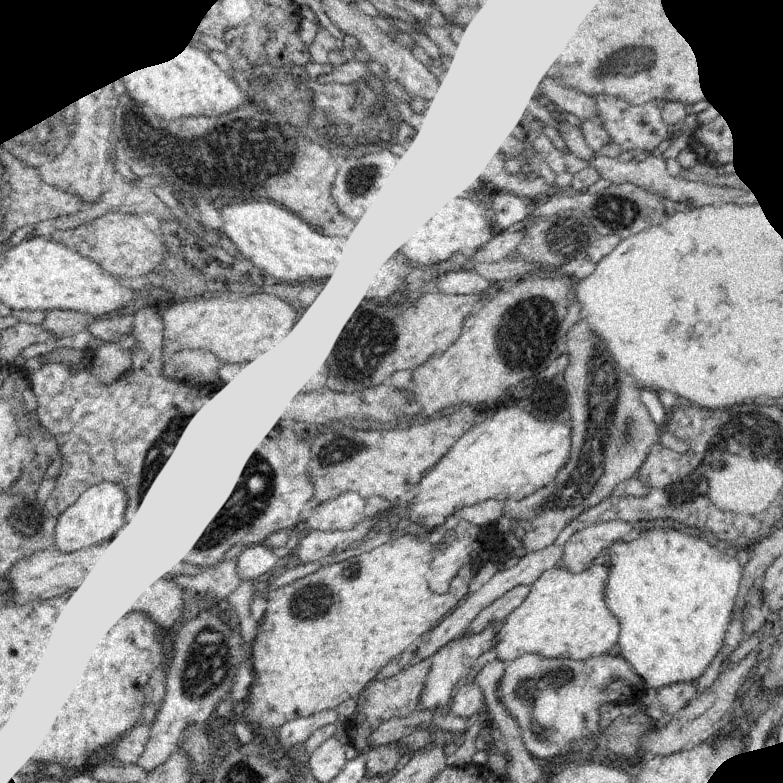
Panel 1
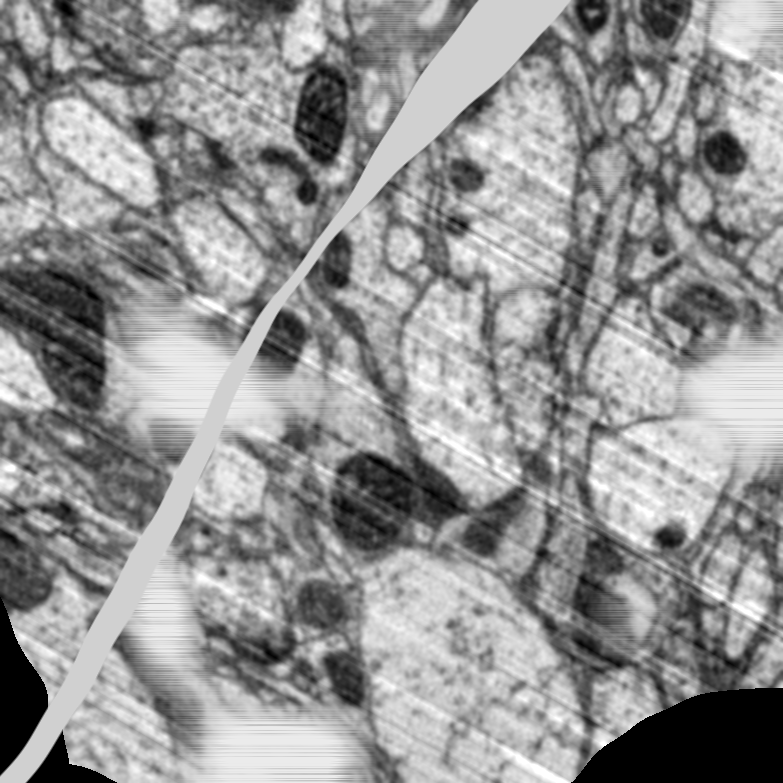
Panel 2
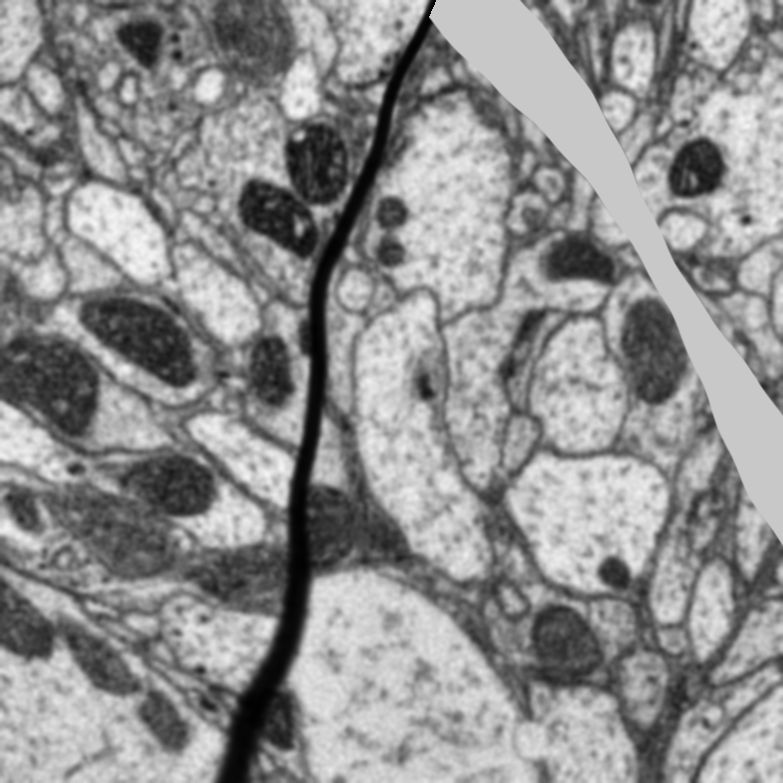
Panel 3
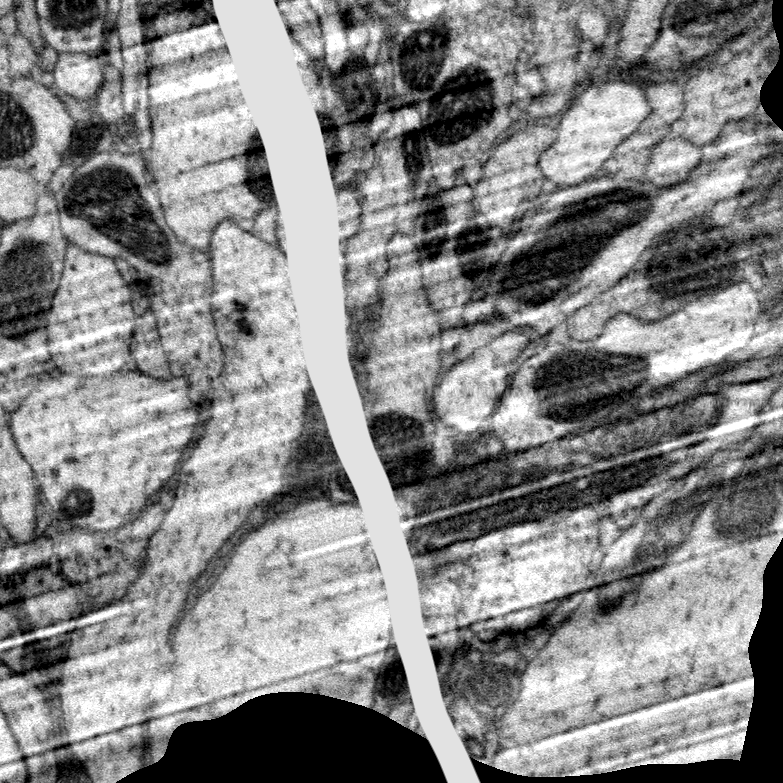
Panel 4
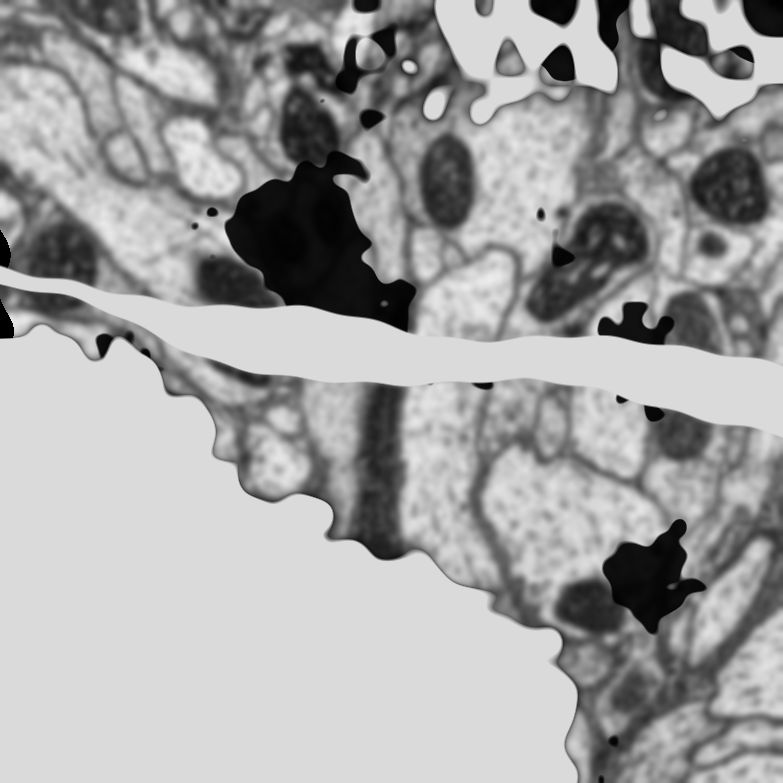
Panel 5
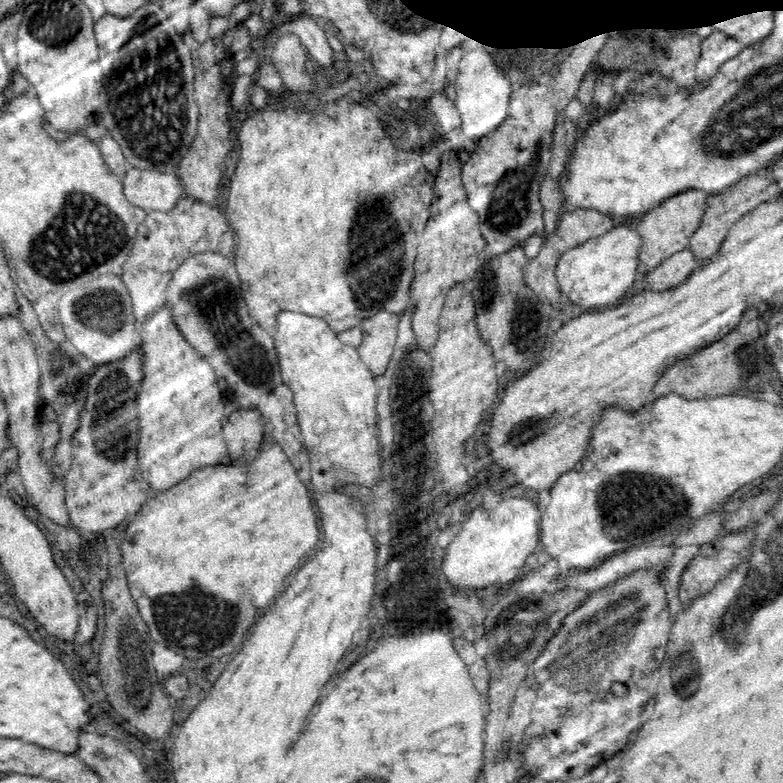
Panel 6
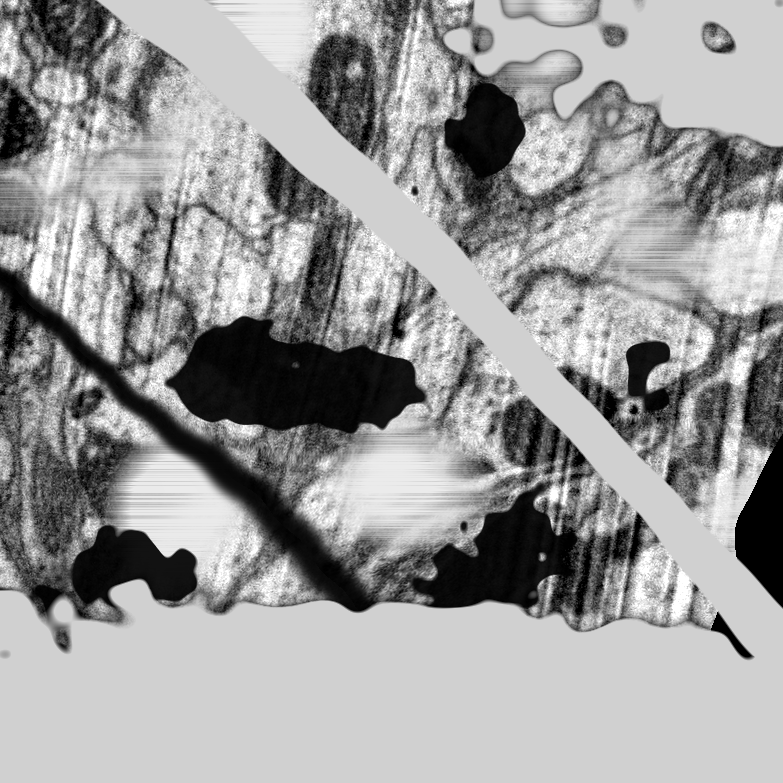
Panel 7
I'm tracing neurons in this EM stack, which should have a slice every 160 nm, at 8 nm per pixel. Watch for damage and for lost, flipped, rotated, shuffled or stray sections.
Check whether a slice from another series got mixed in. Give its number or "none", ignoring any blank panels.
none

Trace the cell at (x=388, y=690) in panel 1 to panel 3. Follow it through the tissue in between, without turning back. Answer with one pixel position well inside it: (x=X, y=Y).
(x=547, y=181)

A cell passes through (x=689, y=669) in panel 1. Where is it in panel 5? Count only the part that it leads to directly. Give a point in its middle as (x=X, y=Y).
(x=581, y=545)

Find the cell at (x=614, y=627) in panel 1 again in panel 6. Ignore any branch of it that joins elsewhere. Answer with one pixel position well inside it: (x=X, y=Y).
(x=180, y=409)

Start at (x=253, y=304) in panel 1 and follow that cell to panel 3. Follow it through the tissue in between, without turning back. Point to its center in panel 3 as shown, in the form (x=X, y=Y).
(x=219, y=299)

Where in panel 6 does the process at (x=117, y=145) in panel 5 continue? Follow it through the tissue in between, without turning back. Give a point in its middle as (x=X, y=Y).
(x=678, y=268)

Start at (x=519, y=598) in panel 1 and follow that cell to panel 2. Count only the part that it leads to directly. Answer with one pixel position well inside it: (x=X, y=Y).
(x=601, y=287)

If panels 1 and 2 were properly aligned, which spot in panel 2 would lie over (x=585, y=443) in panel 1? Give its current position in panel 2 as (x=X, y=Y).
(x=498, y=499)

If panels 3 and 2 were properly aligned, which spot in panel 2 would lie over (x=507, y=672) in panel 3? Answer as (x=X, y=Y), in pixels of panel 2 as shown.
(x=557, y=637)

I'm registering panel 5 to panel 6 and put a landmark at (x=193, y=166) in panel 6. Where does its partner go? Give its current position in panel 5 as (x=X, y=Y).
(x=631, y=94)

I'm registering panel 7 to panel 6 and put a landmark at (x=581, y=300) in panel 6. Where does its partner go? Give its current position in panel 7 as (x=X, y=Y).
(x=537, y=186)

